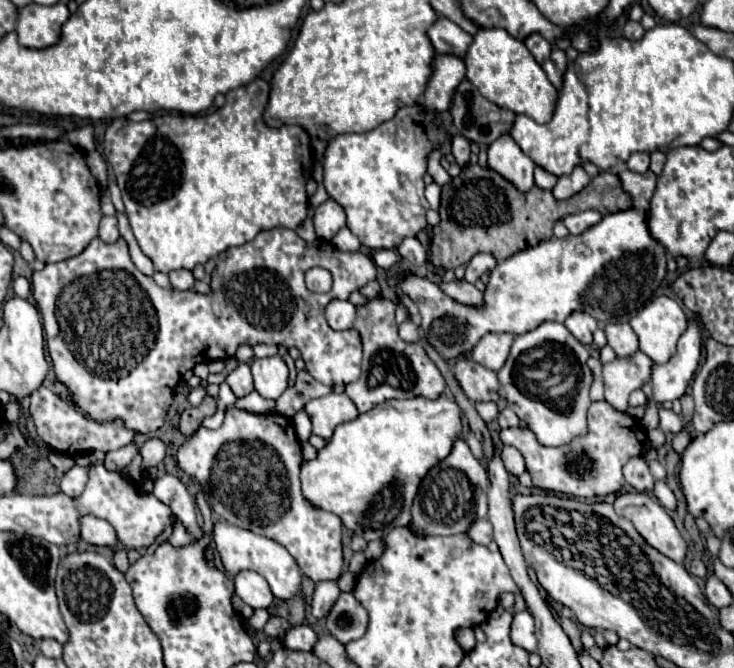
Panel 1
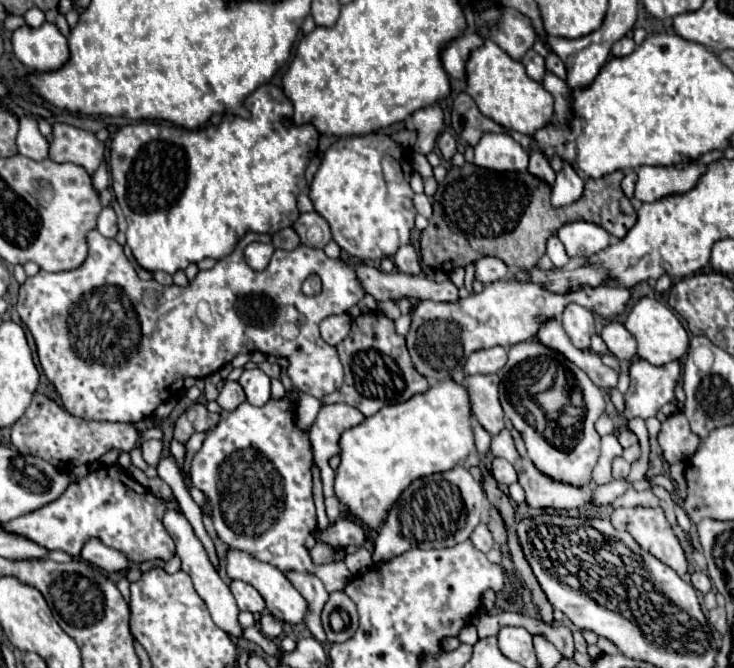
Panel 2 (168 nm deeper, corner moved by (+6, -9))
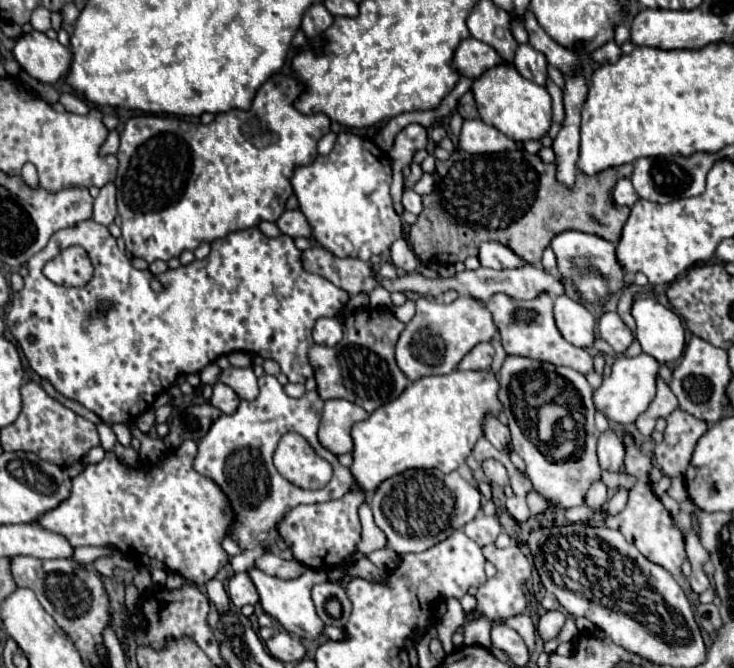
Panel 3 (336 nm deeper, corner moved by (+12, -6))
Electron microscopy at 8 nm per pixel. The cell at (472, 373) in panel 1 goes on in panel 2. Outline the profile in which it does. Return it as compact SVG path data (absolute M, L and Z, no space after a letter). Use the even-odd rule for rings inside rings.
M464 375L454 379L464 385L470 395L472 415L490 433L498 435L504 429L504 411L498 401L498 377L496 375Z

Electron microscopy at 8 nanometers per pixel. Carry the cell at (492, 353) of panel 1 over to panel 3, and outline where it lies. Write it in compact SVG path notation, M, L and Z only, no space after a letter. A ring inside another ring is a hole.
M490 342L476 344L460 362L460 370L488 370L494 358L494 348Z

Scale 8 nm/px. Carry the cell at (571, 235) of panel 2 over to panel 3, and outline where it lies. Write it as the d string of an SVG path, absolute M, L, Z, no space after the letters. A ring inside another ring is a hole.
M562 232L552 240L552 250L558 260L558 272L564 280L570 280L580 298L594 306L604 306L604 302L624 288L624 270L616 258L616 246L600 236L584 232Z

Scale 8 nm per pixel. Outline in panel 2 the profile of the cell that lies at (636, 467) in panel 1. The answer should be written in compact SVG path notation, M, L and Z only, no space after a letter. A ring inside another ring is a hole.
M622 457L614 459L614 463L612 463L612 475L614 475L614 479L626 479L630 475L630 463L624 461Z

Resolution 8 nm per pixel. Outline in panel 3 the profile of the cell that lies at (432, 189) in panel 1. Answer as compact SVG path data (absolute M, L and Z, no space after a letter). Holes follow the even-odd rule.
M410 186L404 188L402 204L404 204L404 208L406 208L408 212L412 212L412 214L420 214L420 210L422 210L422 200L420 200L420 196L418 196Z

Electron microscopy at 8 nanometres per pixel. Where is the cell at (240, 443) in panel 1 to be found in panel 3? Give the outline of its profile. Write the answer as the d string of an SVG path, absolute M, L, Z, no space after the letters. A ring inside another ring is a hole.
M260 376L258 378L260 394L256 400L242 400L236 414L222 414L216 424L208 430L208 436L198 444L198 456L194 460L194 470L202 476L212 478L224 494L230 498L232 508L236 512L236 522L232 528L232 538L244 548L242 554L230 558L230 566L234 572L248 572L254 566L256 556L266 552L266 544L278 538L278 522L300 504L316 504L328 502L344 496L350 488L354 488L354 476L350 468L342 466L330 450L326 450L318 442L318 424L324 408L324 400L316 390L306 392L302 398L290 398L276 376ZM286 432L302 434L312 448L324 456L334 466L334 476L330 484L322 490L302 490L284 480L272 464L272 454L278 440Z

